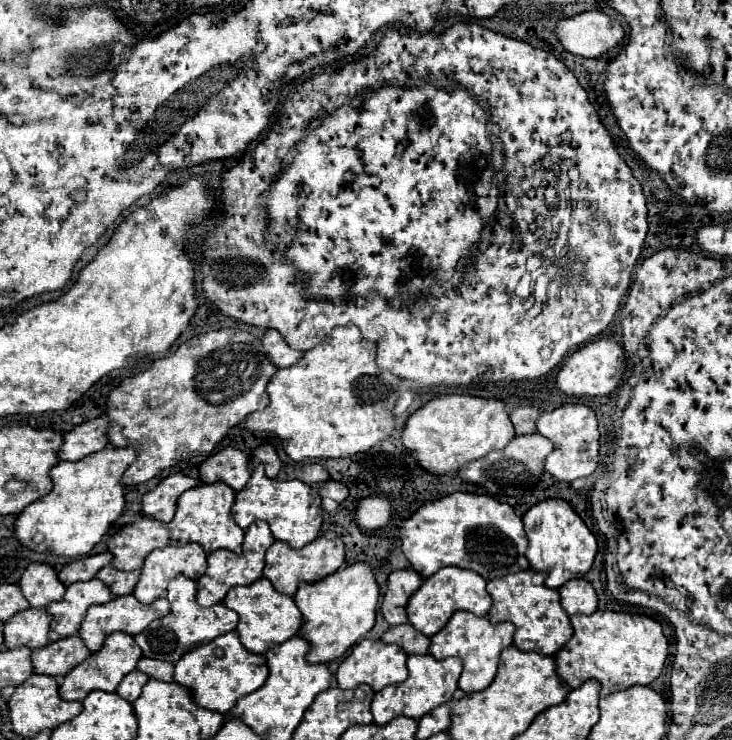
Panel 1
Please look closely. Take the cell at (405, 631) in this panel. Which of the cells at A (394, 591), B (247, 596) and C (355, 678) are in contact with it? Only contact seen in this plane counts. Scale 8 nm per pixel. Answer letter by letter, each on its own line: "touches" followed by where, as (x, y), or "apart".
A: touches (398, 624)
B: apart
C: touches (396, 645)

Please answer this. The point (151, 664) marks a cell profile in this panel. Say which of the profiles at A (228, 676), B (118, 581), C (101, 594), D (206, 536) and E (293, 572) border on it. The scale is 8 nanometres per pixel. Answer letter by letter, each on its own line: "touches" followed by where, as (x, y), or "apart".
A: touches (173, 671)
B: apart
C: apart
D: apart
E: apart

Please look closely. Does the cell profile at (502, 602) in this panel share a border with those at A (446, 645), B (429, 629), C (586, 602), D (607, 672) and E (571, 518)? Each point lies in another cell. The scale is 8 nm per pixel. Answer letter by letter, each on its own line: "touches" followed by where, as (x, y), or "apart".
A: touches (502, 622)
B: touches (490, 597)
C: touches (562, 605)
D: touches (570, 636)
E: touches (545, 578)

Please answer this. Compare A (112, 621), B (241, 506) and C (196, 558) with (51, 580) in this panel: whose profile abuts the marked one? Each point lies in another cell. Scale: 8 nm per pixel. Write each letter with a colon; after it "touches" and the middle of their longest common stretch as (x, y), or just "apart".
A: apart
B: apart
C: apart

